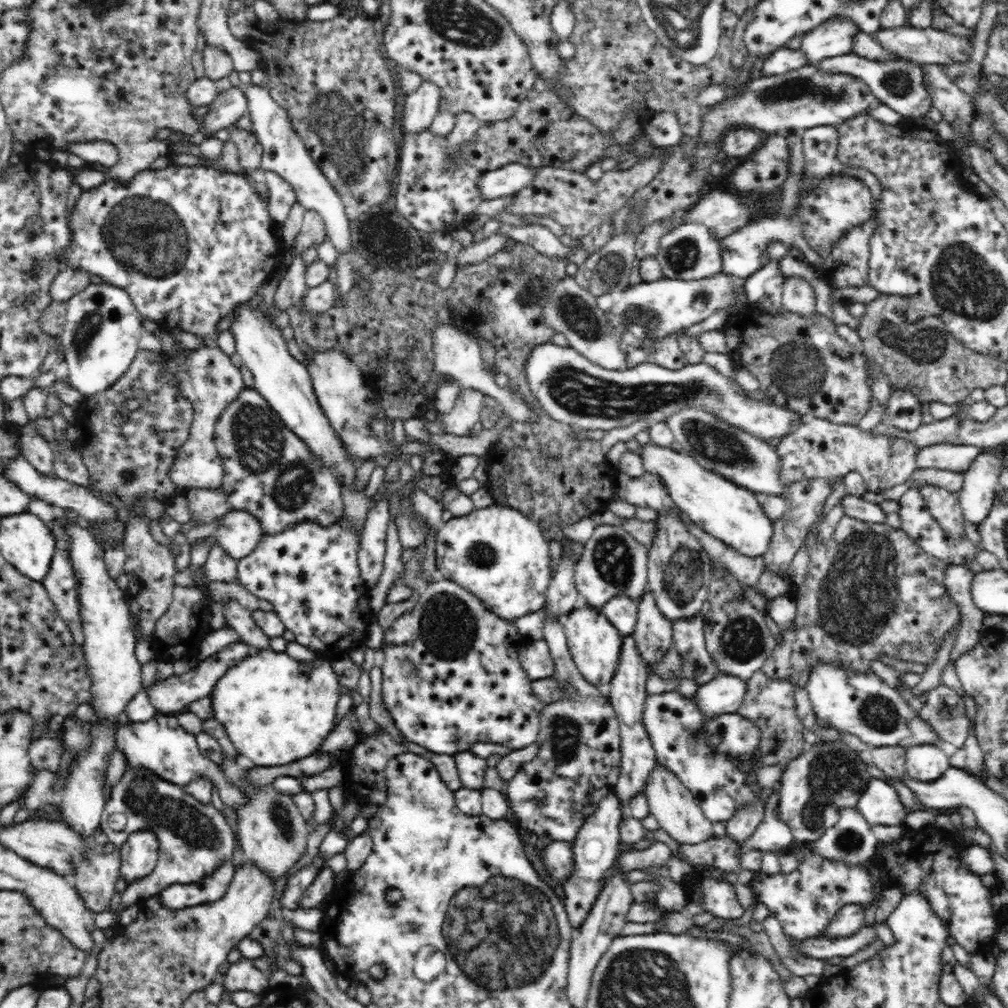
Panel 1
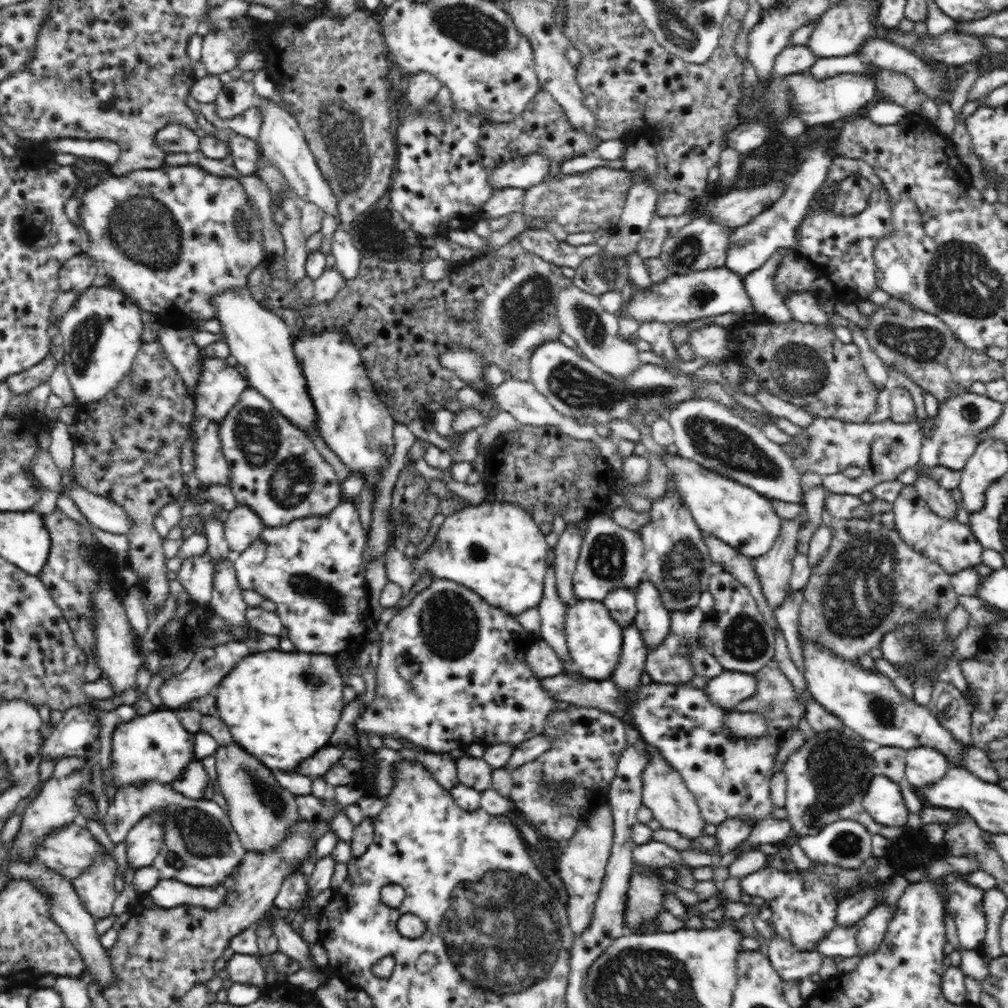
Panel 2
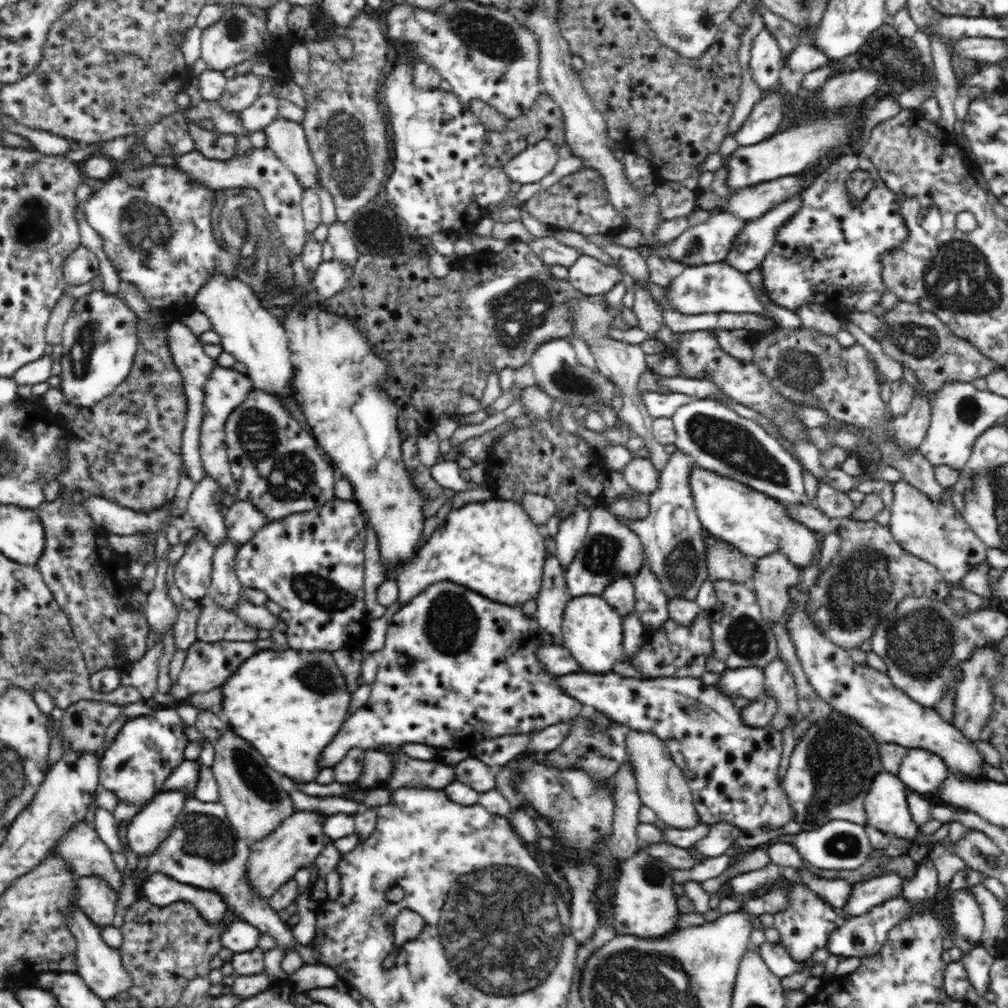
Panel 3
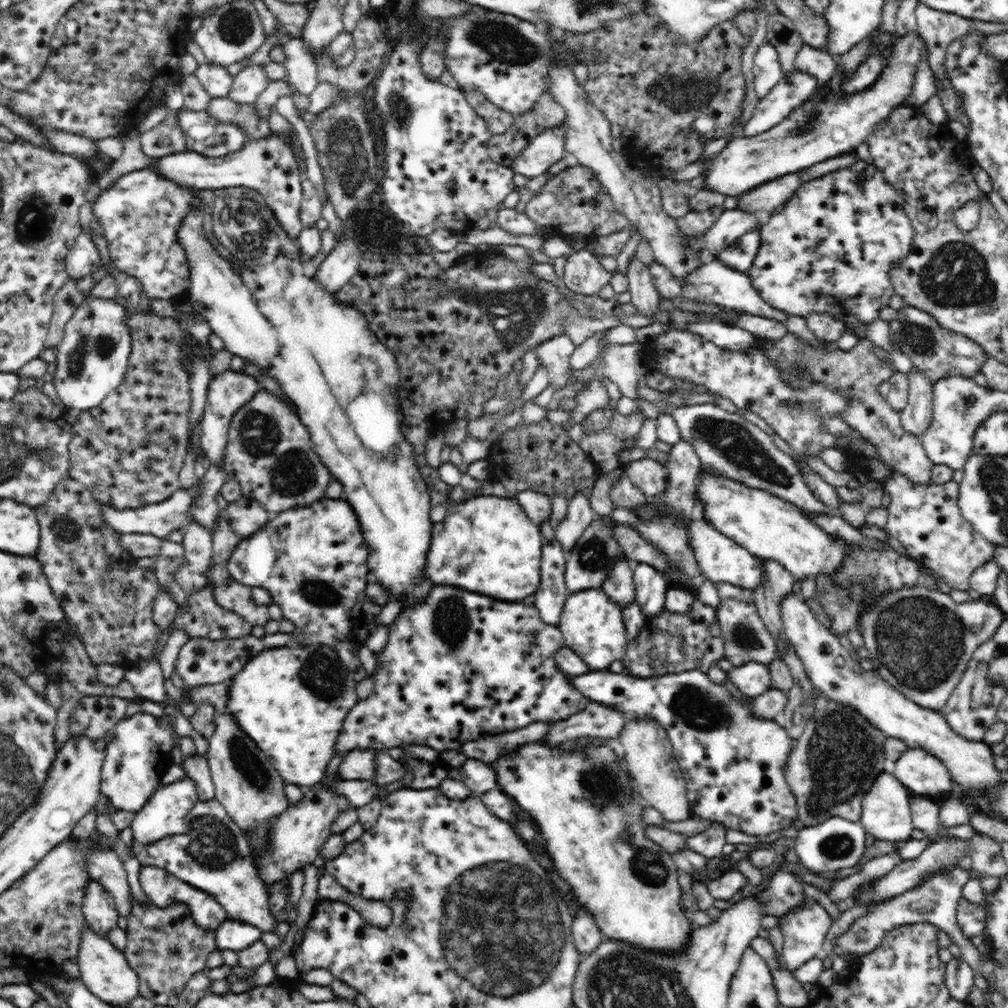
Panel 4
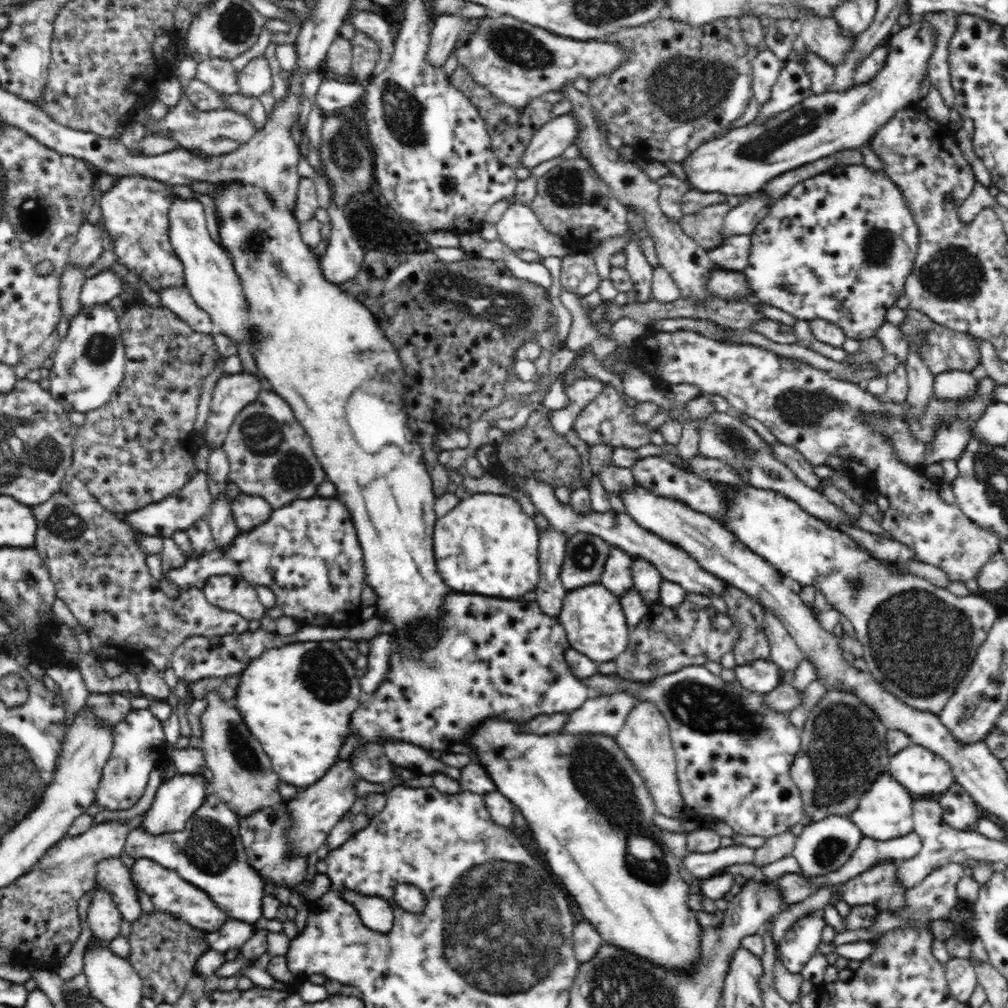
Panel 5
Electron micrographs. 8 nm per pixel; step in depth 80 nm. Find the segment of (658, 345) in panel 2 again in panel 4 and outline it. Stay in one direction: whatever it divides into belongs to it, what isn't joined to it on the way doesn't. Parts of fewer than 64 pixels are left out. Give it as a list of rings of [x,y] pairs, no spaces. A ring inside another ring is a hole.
[[[632,256],[628,260],[627,277],[631,304],[638,313],[652,317],[659,312],[659,292],[653,283],[649,265],[644,264],[640,258]]]

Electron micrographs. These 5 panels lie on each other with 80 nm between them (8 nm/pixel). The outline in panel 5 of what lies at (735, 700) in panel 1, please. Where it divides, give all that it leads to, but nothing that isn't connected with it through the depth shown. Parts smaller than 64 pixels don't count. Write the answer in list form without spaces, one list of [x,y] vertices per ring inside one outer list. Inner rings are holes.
[[[759,659],[734,669],[738,682],[748,691],[768,694],[782,684],[782,670],[773,660]]]

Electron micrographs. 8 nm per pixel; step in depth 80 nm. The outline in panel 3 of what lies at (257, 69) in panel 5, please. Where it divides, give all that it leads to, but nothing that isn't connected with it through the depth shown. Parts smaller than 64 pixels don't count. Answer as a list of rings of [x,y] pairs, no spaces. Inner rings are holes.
[[[248,72],[233,76],[228,80],[225,92],[217,100],[220,108],[228,112],[241,112],[252,106],[259,97],[261,79],[262,76]]]

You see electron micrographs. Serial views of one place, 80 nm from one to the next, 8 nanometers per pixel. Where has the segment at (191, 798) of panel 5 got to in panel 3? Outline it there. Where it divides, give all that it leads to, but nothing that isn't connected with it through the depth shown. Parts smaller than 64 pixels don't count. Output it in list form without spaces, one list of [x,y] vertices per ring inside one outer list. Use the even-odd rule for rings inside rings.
[[[163,789],[153,796],[127,826],[127,844],[138,858],[150,856],[174,828],[184,803],[192,798],[186,791]]]

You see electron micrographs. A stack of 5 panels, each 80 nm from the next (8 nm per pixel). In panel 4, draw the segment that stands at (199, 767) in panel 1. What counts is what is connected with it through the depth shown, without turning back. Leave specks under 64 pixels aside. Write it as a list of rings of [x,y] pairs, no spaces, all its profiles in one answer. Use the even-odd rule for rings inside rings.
[[[144,712],[123,719],[113,728],[114,737],[106,746],[102,763],[101,794],[106,794],[117,810],[138,812],[150,796],[160,787],[160,760],[166,756],[178,736],[170,725],[169,718],[156,718]]]

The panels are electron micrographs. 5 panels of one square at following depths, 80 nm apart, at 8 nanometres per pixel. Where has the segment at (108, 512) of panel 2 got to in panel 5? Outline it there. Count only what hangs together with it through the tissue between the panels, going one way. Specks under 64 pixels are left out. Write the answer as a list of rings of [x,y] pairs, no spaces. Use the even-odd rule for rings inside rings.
[[[198,472],[192,477],[184,487],[168,495],[164,500],[145,506],[132,513],[118,514],[118,517],[130,521],[136,529],[141,529],[146,535],[158,537],[171,537],[176,530],[185,531],[190,528],[197,520],[206,518],[211,509],[213,500],[208,491],[207,477],[203,472]]]

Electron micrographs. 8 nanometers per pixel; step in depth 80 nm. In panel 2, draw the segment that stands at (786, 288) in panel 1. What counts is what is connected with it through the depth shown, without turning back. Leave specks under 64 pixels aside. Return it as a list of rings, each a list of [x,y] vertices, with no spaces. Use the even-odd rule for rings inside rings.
[[[810,291],[788,293],[787,295],[788,298],[785,300],[786,307],[788,307],[796,321],[816,325],[830,325],[832,329],[835,328],[828,320],[827,315],[821,310],[818,299]]]

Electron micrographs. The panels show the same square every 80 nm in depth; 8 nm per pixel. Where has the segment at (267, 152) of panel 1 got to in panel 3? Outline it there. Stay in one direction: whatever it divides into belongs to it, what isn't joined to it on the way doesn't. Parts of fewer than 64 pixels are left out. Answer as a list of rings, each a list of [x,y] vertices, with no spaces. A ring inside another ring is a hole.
[[[278,116],[265,126],[266,145],[270,145],[297,174],[302,190],[318,191],[319,171],[313,159],[307,138],[298,122]]]

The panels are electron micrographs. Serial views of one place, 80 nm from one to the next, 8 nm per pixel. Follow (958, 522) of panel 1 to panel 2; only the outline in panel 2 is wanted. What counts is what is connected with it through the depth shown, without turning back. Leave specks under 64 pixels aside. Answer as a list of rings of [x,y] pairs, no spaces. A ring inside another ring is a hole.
[[[920,465],[926,471],[926,475],[918,477],[914,488],[918,494],[927,502],[932,512],[935,512],[940,518],[956,518],[958,512],[958,503],[954,501],[950,491],[946,487],[940,486],[929,474],[929,467]]]

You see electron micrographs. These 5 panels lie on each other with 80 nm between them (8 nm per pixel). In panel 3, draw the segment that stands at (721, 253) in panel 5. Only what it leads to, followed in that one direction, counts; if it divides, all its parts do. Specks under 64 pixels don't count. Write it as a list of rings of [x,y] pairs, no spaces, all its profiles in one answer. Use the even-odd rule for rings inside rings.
[[[800,194],[782,202],[779,206],[766,212],[763,216],[748,221],[746,226],[740,230],[736,240],[732,242],[732,249],[729,251],[725,262],[743,273],[759,267],[763,256],[774,244],[774,232],[778,226],[782,226],[798,208],[800,208]]]

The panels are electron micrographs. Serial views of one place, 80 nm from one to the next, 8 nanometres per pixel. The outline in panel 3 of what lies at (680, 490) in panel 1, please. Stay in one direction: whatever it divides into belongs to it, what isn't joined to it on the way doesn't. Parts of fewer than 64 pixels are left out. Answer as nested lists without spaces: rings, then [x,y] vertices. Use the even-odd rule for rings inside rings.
[[[694,465],[689,476],[692,500],[705,533],[729,542],[742,554],[756,560],[776,551],[784,551],[796,568],[812,565],[816,538],[812,528],[793,518],[786,504],[737,480]]]

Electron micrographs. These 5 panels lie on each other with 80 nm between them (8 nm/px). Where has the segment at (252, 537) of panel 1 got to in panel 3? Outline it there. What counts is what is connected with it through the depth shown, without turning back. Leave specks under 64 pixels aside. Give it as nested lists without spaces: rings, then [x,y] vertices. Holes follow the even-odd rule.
[[[236,500],[228,507],[223,519],[227,538],[238,547],[250,540],[267,523],[264,514],[246,500]]]

